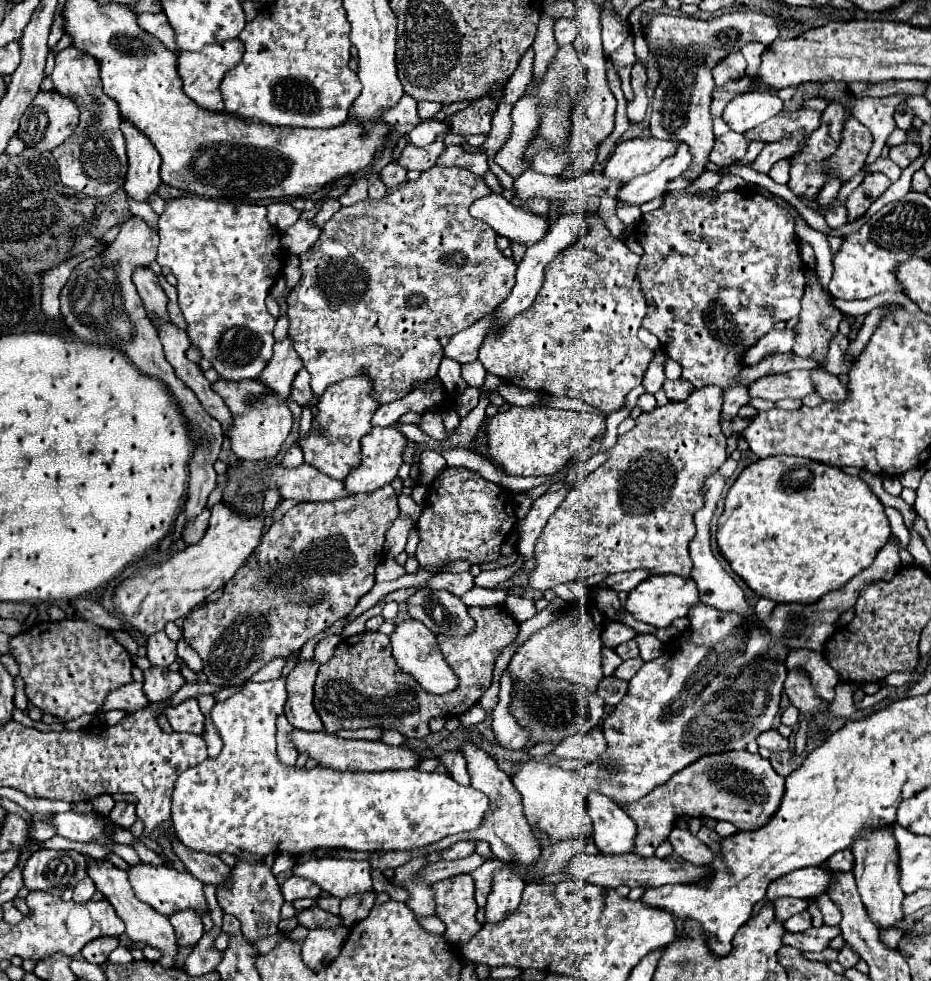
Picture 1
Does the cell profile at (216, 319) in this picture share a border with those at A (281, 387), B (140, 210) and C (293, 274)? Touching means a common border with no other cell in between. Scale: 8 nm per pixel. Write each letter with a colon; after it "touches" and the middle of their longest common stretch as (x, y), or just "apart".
A: touches (269, 360)
B: touches (157, 224)
C: touches (283, 265)

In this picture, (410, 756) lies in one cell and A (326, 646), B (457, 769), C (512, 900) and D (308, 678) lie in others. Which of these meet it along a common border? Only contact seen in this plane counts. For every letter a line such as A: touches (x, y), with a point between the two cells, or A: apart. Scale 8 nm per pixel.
A: apart
B: apart
C: apart
D: touches (308, 731)

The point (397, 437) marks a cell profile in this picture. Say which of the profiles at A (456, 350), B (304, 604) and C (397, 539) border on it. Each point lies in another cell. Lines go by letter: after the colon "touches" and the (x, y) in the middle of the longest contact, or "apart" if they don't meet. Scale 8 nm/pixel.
A: apart
B: touches (371, 490)
C: apart

